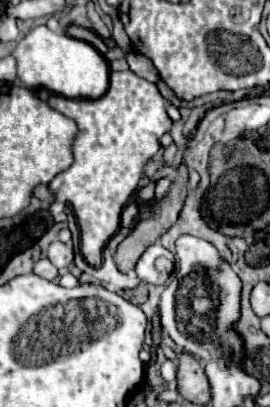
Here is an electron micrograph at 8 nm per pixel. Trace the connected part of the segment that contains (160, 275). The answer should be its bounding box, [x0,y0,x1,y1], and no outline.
[135,240,175,284]

